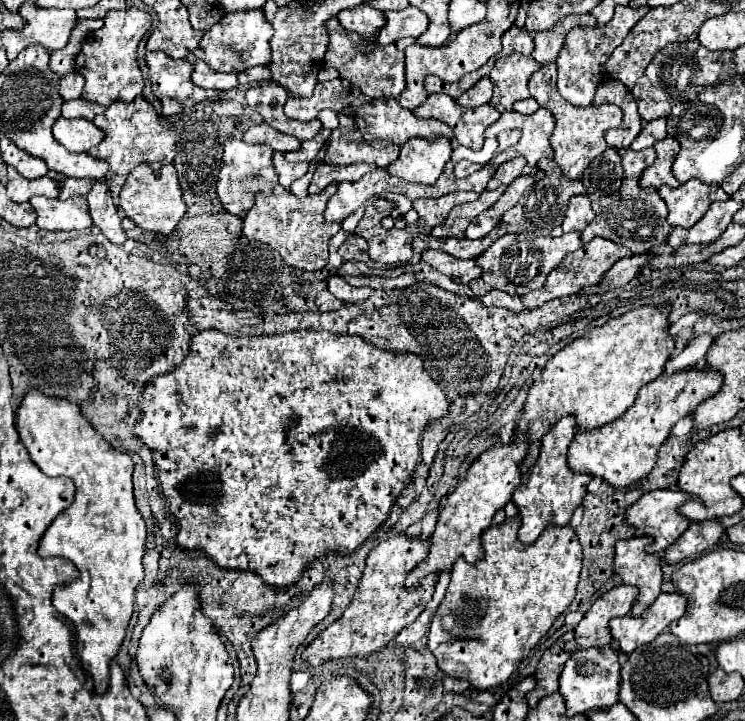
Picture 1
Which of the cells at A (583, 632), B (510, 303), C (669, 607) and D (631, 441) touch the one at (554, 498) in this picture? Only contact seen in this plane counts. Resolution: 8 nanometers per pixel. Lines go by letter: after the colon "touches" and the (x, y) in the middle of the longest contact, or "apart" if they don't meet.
A: apart
B: apart
C: apart
D: touches (567, 461)

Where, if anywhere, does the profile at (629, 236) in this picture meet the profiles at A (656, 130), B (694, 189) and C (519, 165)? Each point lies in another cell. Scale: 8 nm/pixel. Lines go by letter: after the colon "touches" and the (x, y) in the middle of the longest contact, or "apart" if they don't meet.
A: touches (641, 149)
B: touches (665, 206)
C: apart

